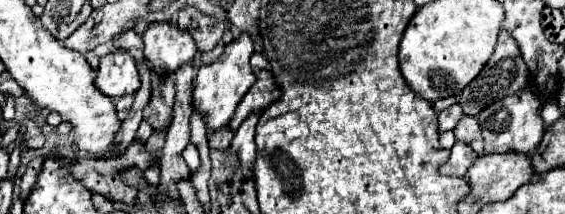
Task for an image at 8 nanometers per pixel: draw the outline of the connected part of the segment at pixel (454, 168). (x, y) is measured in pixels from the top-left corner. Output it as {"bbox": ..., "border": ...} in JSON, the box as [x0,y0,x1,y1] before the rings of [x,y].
{"bbox":[440,142,478,176],"border":[[[456,142],[450,150],[448,162],[444,162],[440,166],[440,172],[448,174],[448,176],[464,176],[476,158],[478,158],[478,154],[474,150],[470,150],[470,146],[466,146],[464,142]]]}

